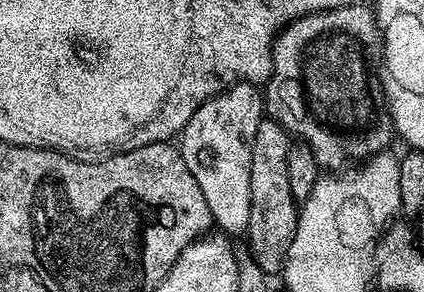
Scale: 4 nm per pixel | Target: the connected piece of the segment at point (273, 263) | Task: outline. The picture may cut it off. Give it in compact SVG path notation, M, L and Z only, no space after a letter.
M268 117L262 118L259 129L255 129L255 145L251 153L251 221L247 232L247 243L253 252L253 260L266 275L276 276L285 265L285 254L291 249L291 241L297 228L298 200L291 197L291 185L287 181L287 153L291 136L278 123Z

